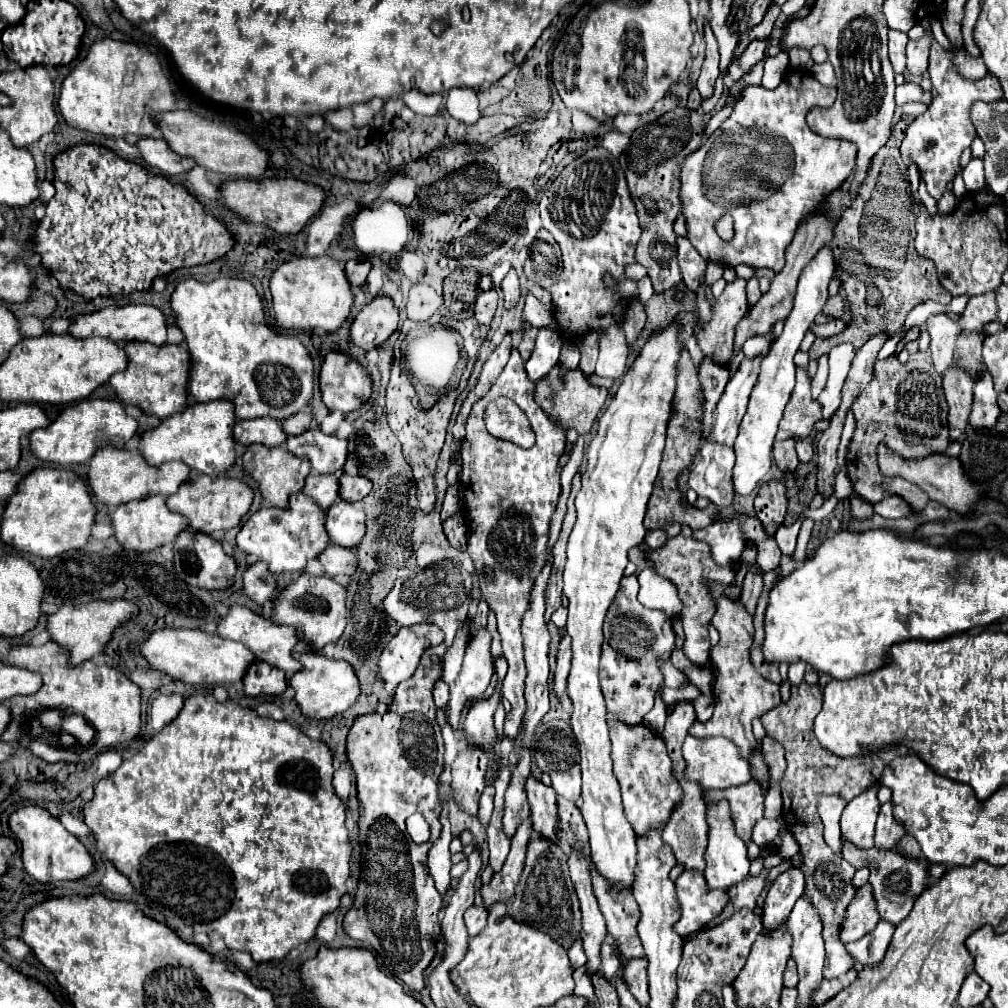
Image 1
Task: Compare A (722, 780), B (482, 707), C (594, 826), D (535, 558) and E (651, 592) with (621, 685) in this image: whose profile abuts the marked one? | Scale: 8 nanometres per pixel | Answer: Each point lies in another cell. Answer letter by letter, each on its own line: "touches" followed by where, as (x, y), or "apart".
A: apart
B: apart
C: touches (602, 645)
D: apart
E: touches (645, 606)

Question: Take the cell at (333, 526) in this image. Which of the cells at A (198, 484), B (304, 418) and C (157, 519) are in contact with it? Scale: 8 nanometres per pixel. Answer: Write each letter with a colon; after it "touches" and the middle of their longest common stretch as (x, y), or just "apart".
A: apart
B: apart
C: apart

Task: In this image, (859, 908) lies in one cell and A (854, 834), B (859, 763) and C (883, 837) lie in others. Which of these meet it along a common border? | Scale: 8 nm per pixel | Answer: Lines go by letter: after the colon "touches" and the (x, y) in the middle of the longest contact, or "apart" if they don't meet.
A: apart
B: touches (843, 918)
C: apart

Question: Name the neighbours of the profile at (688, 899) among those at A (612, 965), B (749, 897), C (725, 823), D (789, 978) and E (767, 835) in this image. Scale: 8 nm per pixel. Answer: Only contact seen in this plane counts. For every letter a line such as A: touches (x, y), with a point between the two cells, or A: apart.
A: apart
B: touches (722, 909)
C: touches (710, 886)
D: apart
E: apart

